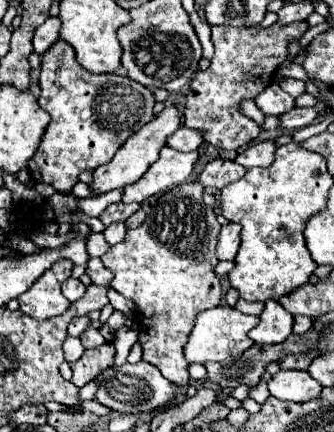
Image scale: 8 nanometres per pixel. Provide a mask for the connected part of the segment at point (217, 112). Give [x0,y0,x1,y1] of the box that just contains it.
[185,23,307,151]

